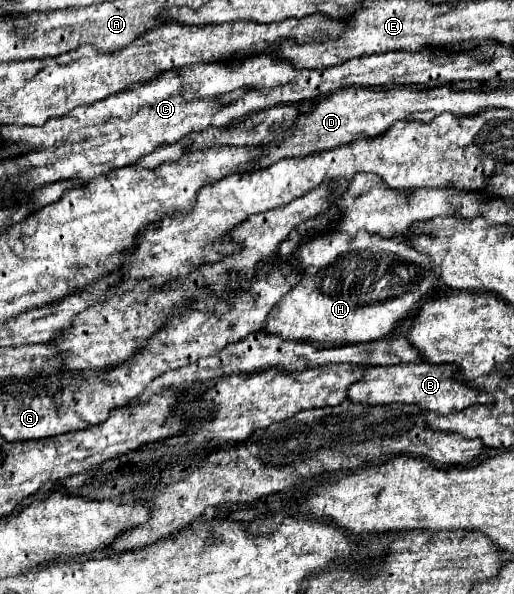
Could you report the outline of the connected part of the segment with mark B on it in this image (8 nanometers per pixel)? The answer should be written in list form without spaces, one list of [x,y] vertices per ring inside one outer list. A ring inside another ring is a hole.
[[[427,361],[419,363],[401,363],[385,367],[365,367],[363,377],[349,385],[347,399],[351,403],[365,405],[387,405],[387,403],[415,403],[427,411],[447,415],[451,411],[461,411],[473,403],[491,403],[489,395],[483,395],[471,387],[461,385],[453,379],[453,365],[433,365]]]

